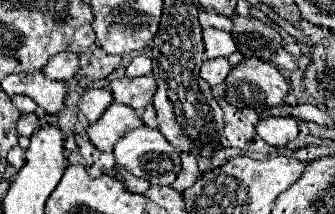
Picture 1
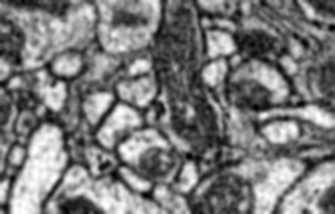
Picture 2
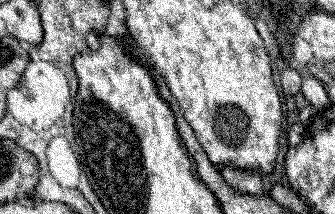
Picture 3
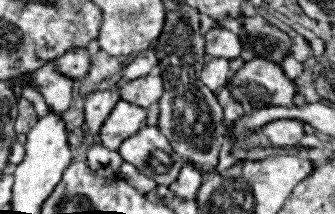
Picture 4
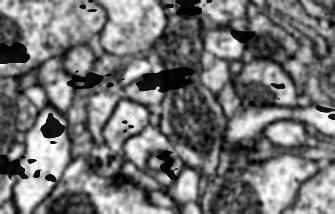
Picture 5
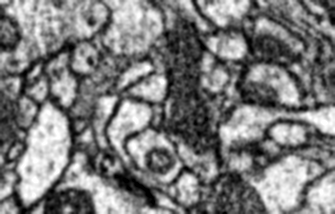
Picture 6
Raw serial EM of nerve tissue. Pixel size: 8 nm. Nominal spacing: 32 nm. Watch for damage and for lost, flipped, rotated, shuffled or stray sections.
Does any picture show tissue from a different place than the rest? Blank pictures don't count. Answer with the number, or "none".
3

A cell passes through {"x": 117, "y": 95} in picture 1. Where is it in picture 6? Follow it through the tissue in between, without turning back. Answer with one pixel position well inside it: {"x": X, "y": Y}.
{"x": 152, "y": 89}

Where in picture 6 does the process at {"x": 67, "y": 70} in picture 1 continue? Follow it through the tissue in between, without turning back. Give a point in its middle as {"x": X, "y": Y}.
{"x": 84, "y": 59}

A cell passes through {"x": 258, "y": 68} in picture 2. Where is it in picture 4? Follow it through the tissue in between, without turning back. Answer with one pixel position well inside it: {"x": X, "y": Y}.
{"x": 258, "y": 84}

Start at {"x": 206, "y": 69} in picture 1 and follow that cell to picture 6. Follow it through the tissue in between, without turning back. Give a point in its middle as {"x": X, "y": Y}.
{"x": 215, "y": 82}

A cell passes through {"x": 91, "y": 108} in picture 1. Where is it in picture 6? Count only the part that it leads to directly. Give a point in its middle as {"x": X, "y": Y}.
{"x": 104, "y": 106}

